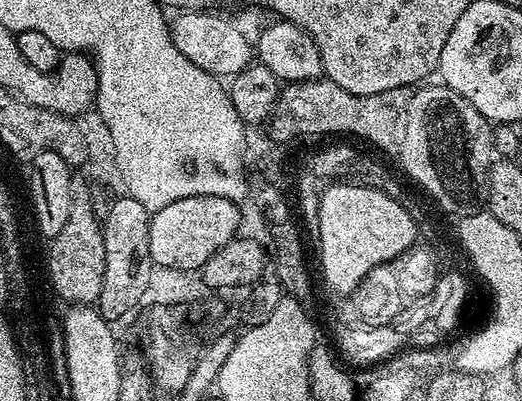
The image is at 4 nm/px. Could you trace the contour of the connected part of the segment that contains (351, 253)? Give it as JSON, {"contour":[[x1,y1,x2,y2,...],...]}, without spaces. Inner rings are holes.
{"contour":[[347,184,329,185,322,192,319,200,319,234,316,237,318,250,322,253,322,274,326,282,339,296,347,296,360,284,368,272,377,265,392,261,405,250,413,246,410,241,410,222,406,222,406,214,394,206,394,202,386,202,382,194,370,194,370,190,358,190]]}

